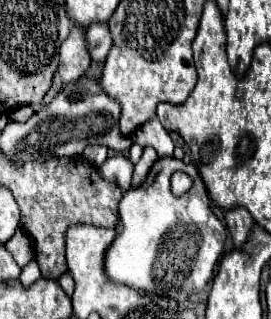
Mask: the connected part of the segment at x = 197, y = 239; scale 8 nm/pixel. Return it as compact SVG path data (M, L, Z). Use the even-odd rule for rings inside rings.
M174 157L158 159L140 187L124 191L120 199L120 231L106 253L106 275L114 283L128 285L142 293L156 293L158 281L182 281L182 299L206 287L222 257L226 227L216 215L210 215L204 225L196 225L186 213L190 195L206 199L206 187L194 165L186 165ZM176 171L192 177L192 187L182 197L170 191L170 175Z

